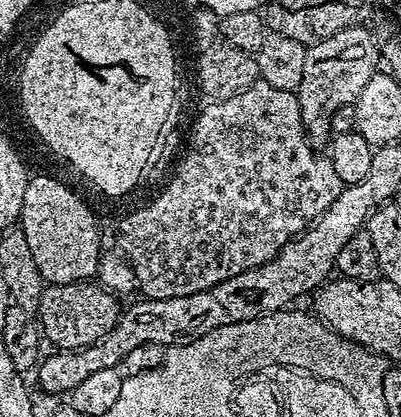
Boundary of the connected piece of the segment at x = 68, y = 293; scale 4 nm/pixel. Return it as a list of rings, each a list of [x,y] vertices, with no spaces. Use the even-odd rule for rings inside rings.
[[[76,281],[66,285],[49,285],[41,293],[41,301],[35,310],[36,320],[43,334],[44,340],[49,341],[61,351],[70,349],[82,349],[88,345],[94,345],[99,339],[103,339],[115,327],[117,318],[121,316],[122,306],[117,306],[118,294],[109,292],[100,283],[90,283],[89,281]]]

